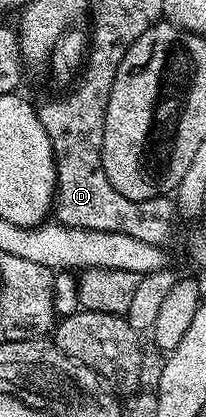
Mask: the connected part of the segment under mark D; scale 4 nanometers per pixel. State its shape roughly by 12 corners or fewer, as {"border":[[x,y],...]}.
{"border":[[47,134],[56,221],[167,235],[172,199],[129,200],[105,176],[99,134]]}

